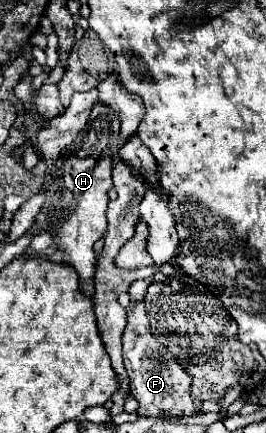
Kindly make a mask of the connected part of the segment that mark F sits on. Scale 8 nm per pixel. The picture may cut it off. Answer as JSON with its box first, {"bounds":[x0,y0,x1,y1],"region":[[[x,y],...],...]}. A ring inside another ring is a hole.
{"bounds":[123,303,201,417],"region":[[[137,303],[129,309],[127,327],[123,331],[123,359],[129,375],[129,389],[133,397],[139,401],[139,415],[145,417],[161,417],[161,415],[193,415],[197,413],[201,403],[195,403],[189,395],[191,375],[167,353],[165,345],[161,345],[149,331],[149,319],[145,315],[145,305]]]}

